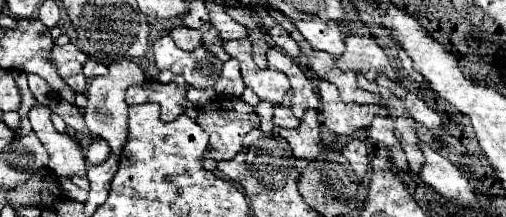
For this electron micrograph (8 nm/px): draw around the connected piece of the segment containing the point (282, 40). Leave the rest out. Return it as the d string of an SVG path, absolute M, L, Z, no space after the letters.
M271 25L271 29L267 29L265 33L269 33L269 37L273 39L273 43L277 47L281 47L285 53L289 53L291 57L301 57L303 51L299 49L299 45L289 37L289 33L285 31L285 27L281 25Z

